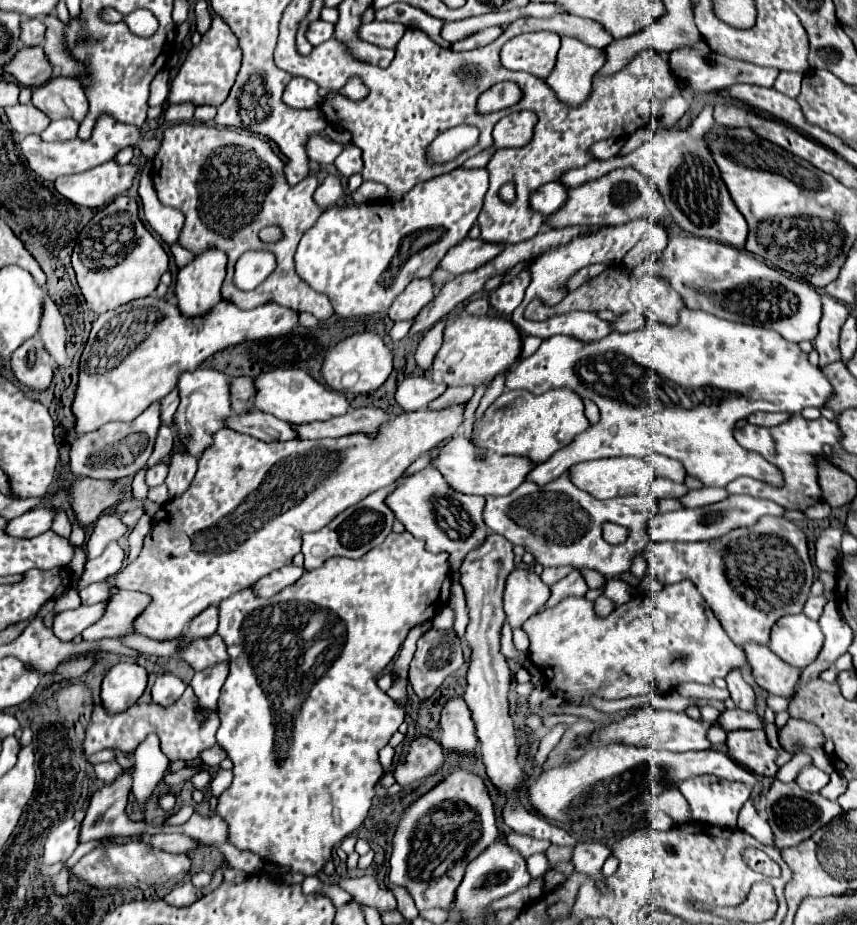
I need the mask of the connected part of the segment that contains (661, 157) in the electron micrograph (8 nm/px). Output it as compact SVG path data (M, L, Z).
M705 106L703 112L685 128L665 128L657 124L649 124L649 140L639 146L635 152L627 154L625 158L609 158L609 160L593 160L591 164L583 168L575 168L571 172L563 172L559 178L561 184L567 184L567 188L581 186L589 180L601 178L603 174L623 168L623 166L635 166L641 168L661 190L663 200L671 216L675 218L677 226L703 238L711 238L735 248L743 248L747 240L747 222L741 216L741 212L735 208L727 186L723 184L721 172L711 156L711 150L707 146L707 132L715 126L713 120L713 108Z

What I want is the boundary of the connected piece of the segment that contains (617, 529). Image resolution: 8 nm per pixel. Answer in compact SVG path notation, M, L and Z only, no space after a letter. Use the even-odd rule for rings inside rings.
M605 524L603 530L611 530L611 532L607 532L611 544L615 544L615 542L617 542L617 544L619 544L619 542L625 542L625 538L627 538L625 534L629 532L629 530L625 530L625 528L621 528L621 526L615 526L615 524Z

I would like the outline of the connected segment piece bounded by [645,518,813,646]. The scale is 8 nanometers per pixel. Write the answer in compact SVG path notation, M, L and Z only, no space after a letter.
M761 518L751 528L737 528L725 538L709 542L651 542L645 558L649 572L661 584L691 580L737 646L745 642L769 644L771 626L785 614L799 614L813 584L813 564L809 558L807 538L791 520L781 518Z

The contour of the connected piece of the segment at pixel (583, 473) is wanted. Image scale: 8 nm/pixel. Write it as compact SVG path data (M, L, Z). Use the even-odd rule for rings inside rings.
M603 458L603 460L591 460L585 464L575 464L571 468L571 478L575 480L581 490L589 492L593 498L607 500L615 496L629 496L629 494L645 494L649 484L655 478L655 470L641 458Z

